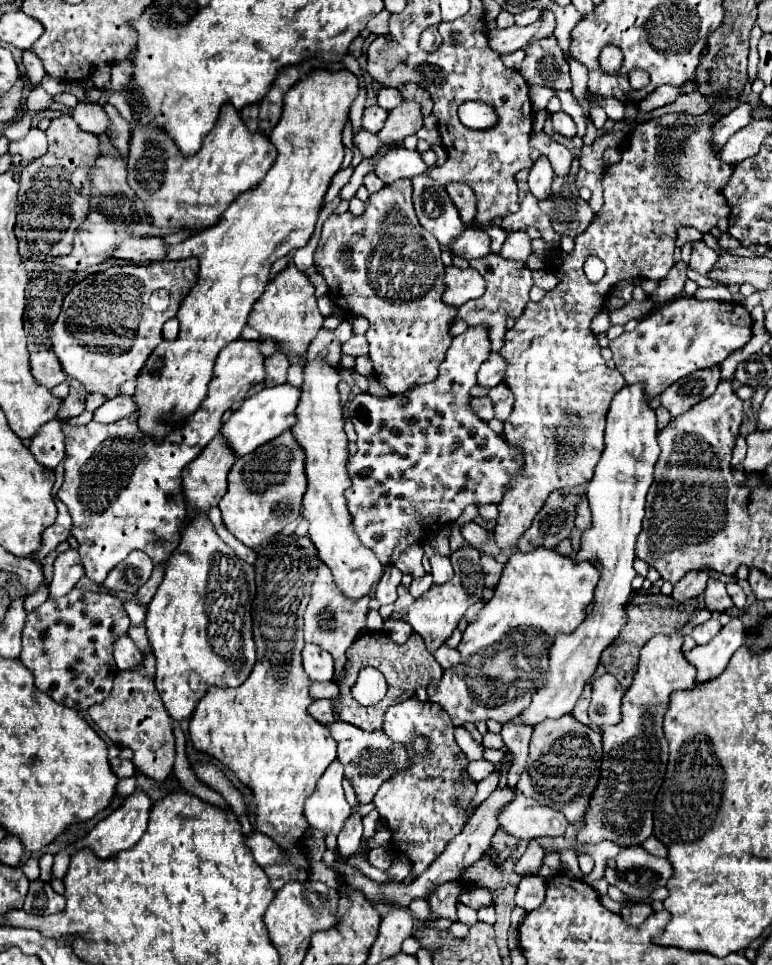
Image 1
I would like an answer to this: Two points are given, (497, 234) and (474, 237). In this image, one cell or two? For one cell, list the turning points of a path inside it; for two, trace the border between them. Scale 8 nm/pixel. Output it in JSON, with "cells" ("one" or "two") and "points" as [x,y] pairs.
{"cells":"two","points":[[478,225],[481,229],[483,229],[483,231],[487,235],[489,235],[490,248],[492,252]]}

